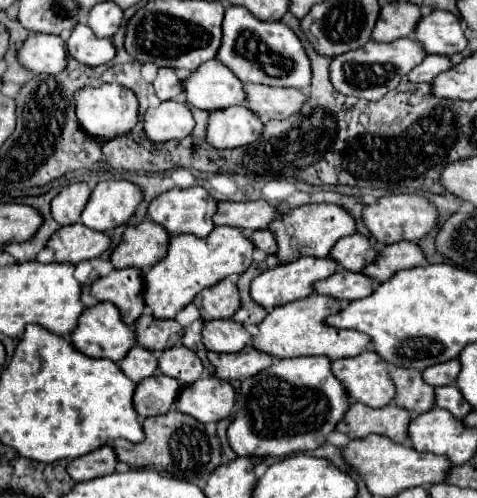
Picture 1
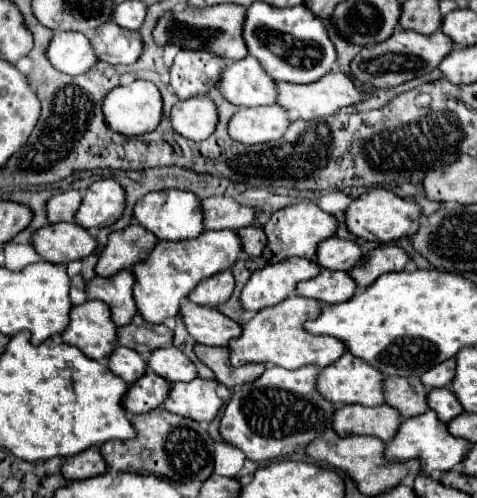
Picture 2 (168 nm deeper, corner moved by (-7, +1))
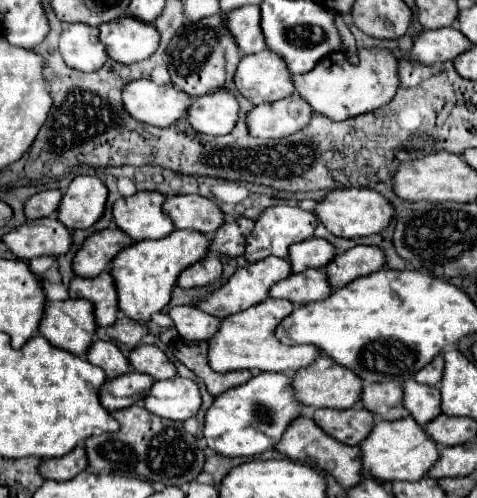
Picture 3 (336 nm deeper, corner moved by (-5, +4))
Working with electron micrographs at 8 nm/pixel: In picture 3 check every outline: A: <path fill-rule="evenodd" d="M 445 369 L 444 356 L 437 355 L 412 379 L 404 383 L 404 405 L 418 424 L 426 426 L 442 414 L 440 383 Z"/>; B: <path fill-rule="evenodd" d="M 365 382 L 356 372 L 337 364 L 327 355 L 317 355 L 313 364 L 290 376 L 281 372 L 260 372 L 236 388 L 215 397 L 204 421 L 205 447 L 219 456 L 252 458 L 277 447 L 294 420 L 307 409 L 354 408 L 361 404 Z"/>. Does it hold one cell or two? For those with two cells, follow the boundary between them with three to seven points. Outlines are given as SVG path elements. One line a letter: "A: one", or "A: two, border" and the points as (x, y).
A: two, border (412, 378), (419, 383), (436, 384), (438, 386)
B: two, border (292, 376), (294, 395), (307, 408)

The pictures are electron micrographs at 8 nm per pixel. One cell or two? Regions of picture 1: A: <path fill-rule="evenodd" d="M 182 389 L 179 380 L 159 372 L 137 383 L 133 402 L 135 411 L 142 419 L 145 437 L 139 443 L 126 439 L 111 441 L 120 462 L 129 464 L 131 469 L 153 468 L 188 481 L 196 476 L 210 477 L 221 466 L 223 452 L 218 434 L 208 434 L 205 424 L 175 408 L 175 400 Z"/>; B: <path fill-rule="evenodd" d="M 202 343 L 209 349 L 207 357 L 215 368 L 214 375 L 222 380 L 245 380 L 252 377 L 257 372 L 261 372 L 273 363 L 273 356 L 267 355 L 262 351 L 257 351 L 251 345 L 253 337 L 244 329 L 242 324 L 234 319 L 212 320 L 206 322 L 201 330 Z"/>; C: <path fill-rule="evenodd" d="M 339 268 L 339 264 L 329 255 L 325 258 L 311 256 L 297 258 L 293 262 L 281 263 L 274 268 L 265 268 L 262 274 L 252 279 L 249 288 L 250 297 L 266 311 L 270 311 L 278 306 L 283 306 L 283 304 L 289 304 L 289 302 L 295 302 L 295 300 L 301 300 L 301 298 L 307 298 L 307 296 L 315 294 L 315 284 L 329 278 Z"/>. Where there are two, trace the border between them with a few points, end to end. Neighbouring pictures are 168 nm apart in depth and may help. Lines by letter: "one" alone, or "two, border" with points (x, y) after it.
A: two, border (173, 405), (164, 413), (149, 415), (142, 420)
B: two, border (250, 343), (248, 342), (237, 351), (232, 352), (210, 350)
C: one

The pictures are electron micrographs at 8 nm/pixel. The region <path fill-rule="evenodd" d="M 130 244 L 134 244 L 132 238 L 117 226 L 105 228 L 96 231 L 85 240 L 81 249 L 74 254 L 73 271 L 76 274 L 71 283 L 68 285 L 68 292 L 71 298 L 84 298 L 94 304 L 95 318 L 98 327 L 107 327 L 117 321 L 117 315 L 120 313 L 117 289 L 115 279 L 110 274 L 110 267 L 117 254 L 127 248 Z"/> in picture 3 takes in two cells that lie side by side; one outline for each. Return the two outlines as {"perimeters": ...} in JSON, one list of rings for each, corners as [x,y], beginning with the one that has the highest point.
{"perimeters":[[[[117,226],[96,231],[85,240],[81,249],[74,254],[73,271],[82,278],[95,278],[108,271],[117,254],[134,244],[132,238]]],[[[103,271],[95,278],[74,276],[68,285],[71,298],[84,298],[94,304],[98,327],[107,327],[117,321],[120,313],[115,279],[110,271]]]]}

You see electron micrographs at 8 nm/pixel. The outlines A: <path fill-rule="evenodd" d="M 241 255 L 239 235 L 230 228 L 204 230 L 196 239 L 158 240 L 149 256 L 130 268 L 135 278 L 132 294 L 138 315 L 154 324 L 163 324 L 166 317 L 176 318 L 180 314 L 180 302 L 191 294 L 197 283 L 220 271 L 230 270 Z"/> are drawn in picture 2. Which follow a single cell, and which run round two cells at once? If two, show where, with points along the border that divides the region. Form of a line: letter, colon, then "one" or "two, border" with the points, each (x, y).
A: one

